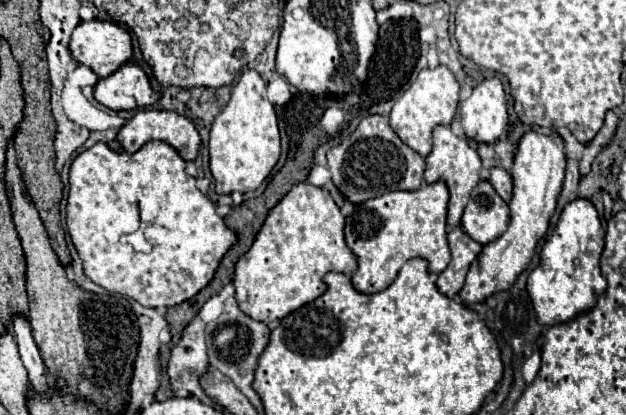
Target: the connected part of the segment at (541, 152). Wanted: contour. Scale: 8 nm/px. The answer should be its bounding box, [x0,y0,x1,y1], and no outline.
[459,132,565,304]

